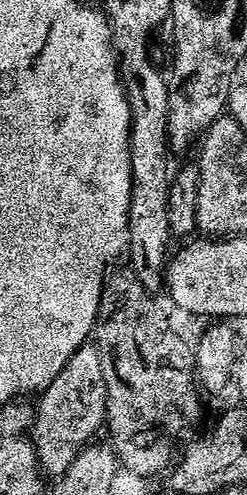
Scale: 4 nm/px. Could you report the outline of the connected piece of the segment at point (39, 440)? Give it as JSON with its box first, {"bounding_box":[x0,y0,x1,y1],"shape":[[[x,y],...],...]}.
{"bounding_box":[33,343,107,479],"shape":[[[84,343],[67,360],[65,367],[57,371],[57,375],[48,383],[46,389],[38,394],[37,400],[39,400],[39,405],[34,406],[35,420],[33,422],[35,454],[39,460],[40,470],[48,478],[58,479],[77,459],[79,453],[96,440],[95,432],[104,428],[107,419],[107,392],[105,391],[105,379],[101,375],[99,348],[94,343]]]}

